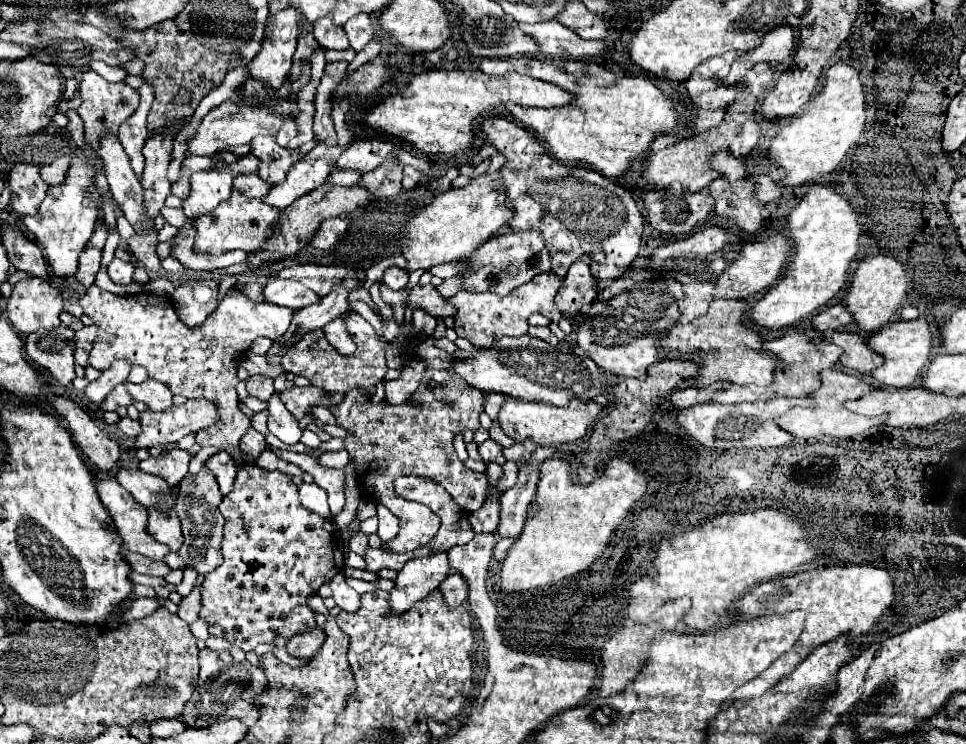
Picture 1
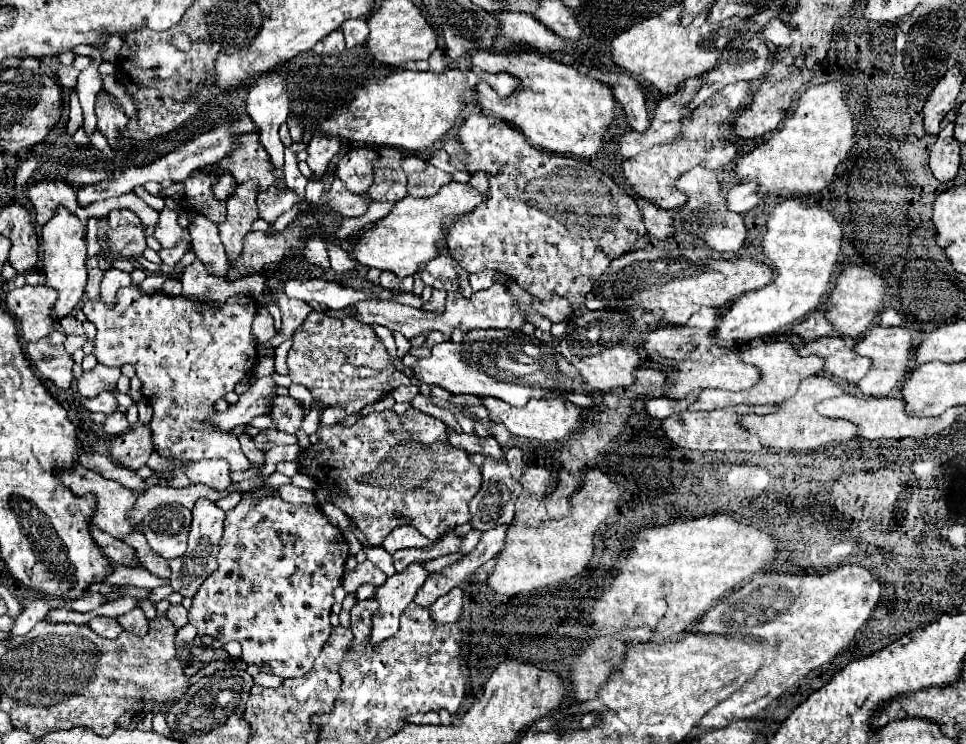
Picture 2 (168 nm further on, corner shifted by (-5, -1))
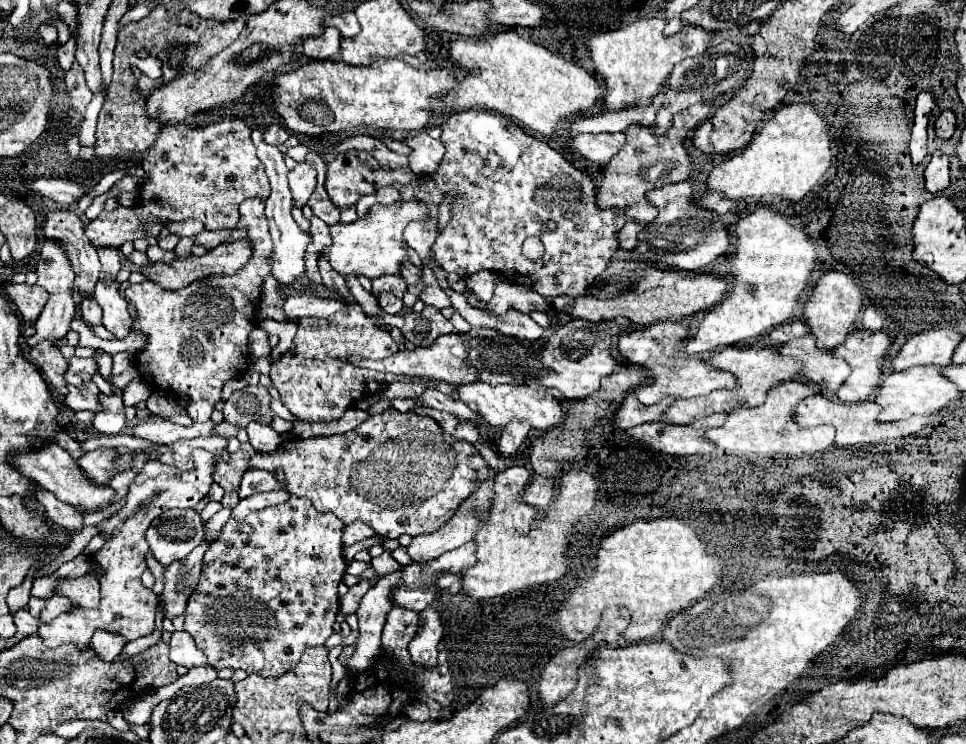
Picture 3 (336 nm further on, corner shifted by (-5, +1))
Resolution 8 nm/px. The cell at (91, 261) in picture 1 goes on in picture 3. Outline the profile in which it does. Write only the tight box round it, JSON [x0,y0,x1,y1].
[81,300,101,324]

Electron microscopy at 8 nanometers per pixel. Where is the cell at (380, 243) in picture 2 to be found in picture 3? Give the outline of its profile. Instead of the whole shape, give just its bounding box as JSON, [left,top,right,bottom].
[323,198,429,278]

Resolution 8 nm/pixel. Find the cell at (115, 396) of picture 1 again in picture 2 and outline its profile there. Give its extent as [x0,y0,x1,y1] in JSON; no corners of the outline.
[79,392,117,414]

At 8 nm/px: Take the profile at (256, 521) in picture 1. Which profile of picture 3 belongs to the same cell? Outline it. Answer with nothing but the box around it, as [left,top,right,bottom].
[185,496,347,678]

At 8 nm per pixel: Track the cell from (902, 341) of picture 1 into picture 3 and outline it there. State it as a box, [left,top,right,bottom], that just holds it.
[833,330,893,402]

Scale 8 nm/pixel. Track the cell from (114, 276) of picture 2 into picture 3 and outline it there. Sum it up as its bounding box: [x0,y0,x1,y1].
[95,280,131,338]

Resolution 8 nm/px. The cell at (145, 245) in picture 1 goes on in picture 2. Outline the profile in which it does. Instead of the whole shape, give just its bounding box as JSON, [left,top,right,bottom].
[97,226,147,272]

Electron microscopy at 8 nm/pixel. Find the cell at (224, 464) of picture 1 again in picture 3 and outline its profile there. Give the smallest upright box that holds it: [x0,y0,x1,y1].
[39,448,215,648]

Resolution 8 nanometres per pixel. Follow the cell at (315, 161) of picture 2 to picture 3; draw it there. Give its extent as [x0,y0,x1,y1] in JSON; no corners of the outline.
[289,162,317,206]

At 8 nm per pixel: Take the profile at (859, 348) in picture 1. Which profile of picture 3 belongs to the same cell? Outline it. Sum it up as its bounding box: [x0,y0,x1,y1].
[781,334,849,392]

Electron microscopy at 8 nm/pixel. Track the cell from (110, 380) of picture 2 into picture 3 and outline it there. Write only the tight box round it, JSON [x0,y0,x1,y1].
[65,358,97,386]

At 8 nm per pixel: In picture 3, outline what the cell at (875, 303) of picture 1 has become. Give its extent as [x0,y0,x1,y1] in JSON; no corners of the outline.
[803,270,863,348]

